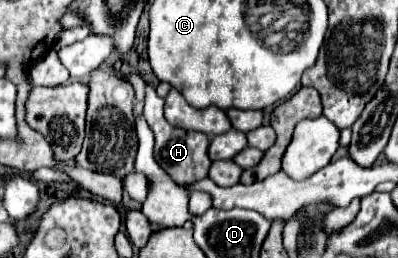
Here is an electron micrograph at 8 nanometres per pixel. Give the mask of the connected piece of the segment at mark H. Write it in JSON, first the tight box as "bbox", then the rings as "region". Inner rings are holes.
{"bbox":[144,84,210,184],"region":[[[146,84],[146,104],[144,104],[144,116],[156,136],[156,146],[154,146],[154,158],[156,162],[178,182],[178,184],[192,184],[196,180],[204,180],[210,170],[210,158],[208,158],[208,136],[202,132],[192,132],[184,128],[174,128],[166,122],[164,118],[164,100],[156,94],[156,88]]]}

